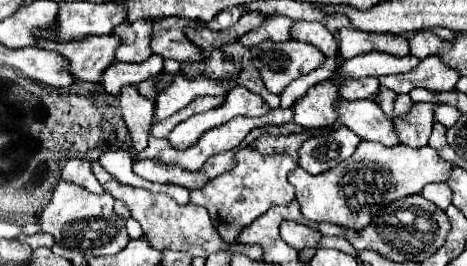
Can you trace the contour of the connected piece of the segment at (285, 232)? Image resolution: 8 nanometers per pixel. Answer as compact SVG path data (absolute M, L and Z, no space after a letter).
M284 221L280 227L280 235L283 240L293 248L301 250L303 248L316 248L322 235L316 229L310 229L303 224L293 221Z

